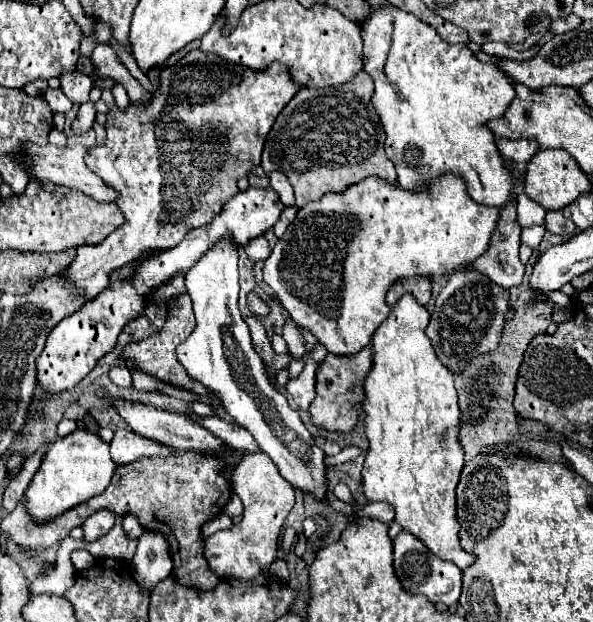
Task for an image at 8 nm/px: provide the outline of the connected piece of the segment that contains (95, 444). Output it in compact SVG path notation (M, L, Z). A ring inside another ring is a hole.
M75 430L65 438L57 438L43 456L43 462L33 476L29 490L25 494L27 510L37 522L51 520L65 510L99 496L111 482L115 472L115 462L109 456L109 444L89 430Z

